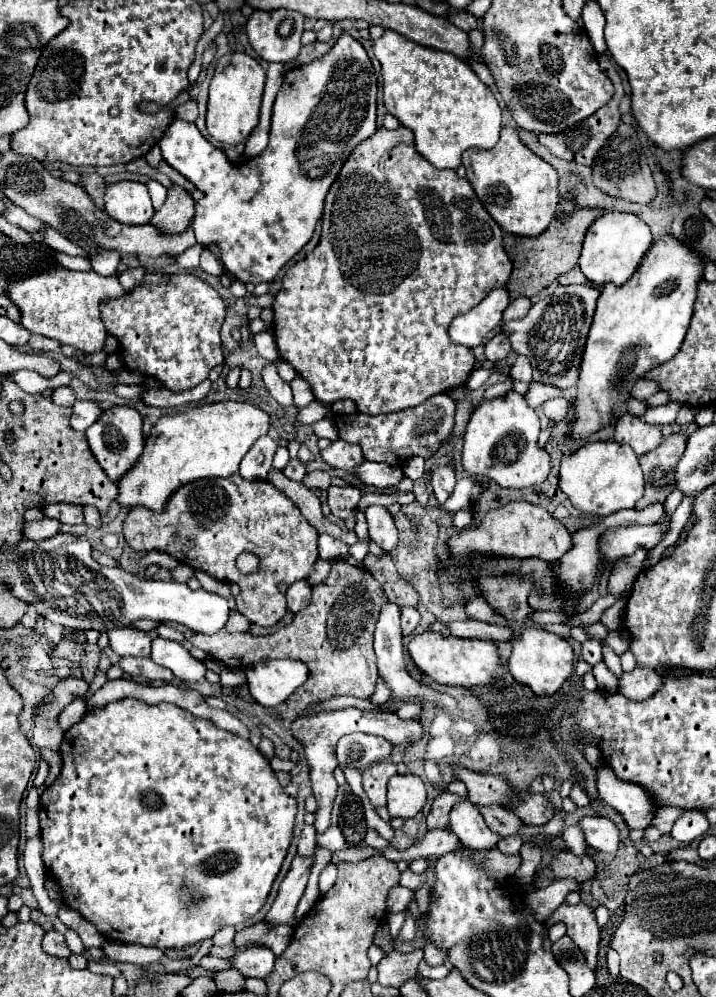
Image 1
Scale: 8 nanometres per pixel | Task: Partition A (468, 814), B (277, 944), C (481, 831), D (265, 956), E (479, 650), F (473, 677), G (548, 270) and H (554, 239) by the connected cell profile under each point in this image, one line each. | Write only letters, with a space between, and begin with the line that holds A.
A C
B
D
E F
G H

